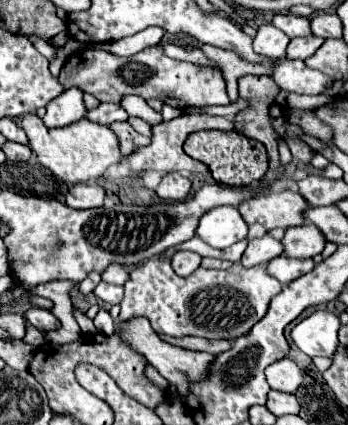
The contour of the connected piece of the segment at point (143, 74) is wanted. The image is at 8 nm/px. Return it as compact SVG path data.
M159 47L143 49L131 57L111 55L109 51L79 51L67 57L59 83L63 87L81 87L103 103L119 103L123 95L139 95L143 99L161 99L163 103L185 109L201 105L229 105L231 99L225 89L223 75L217 67L199 67L169 59Z

